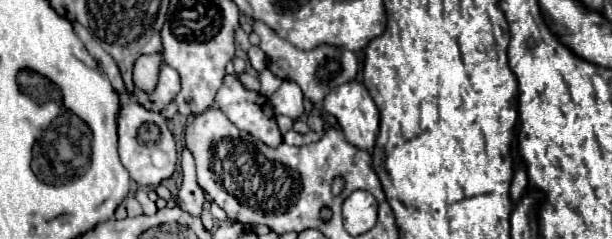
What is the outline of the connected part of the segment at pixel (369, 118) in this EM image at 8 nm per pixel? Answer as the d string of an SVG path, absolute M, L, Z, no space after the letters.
M357 81L339 85L325 97L323 105L327 113L337 117L345 139L351 145L373 153L379 135L379 109L365 85L359 85Z

